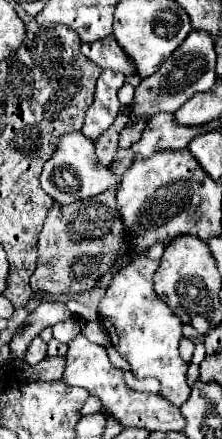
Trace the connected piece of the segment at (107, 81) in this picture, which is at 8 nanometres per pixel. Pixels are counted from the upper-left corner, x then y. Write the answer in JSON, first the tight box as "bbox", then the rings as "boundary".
{"bbox":[81,69,125,139],"boundary":[[[103,69],[103,73],[97,79],[95,101],[87,109],[85,125],[81,129],[87,137],[97,139],[115,121],[115,117],[121,109],[117,91],[123,87],[123,83],[125,83],[125,73],[119,73],[113,69]]]}

